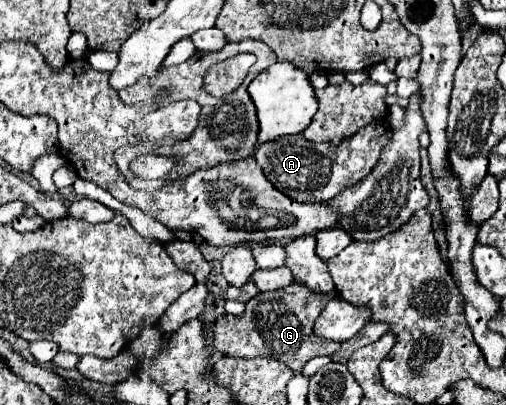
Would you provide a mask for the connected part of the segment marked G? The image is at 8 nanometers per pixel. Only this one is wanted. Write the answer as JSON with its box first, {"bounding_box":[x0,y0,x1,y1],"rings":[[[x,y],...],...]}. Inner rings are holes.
{"bounding_box":[213,283,389,373],"rings":[[[291,283],[277,291],[259,293],[247,303],[243,315],[239,315],[239,317],[223,315],[217,319],[215,329],[213,329],[215,331],[213,349],[221,351],[225,355],[231,355],[231,357],[247,357],[247,359],[259,357],[259,355],[269,355],[269,357],[275,357],[277,361],[285,363],[295,373],[301,373],[303,365],[317,355],[329,355],[337,363],[347,363],[353,351],[377,341],[381,335],[385,335],[389,331],[389,325],[367,321],[365,327],[353,339],[347,339],[343,343],[321,339],[319,335],[313,333],[313,323],[317,321],[325,303],[329,303],[329,299],[333,299],[335,295],[337,295],[335,291],[331,291],[329,295],[313,293],[301,283]]]}

